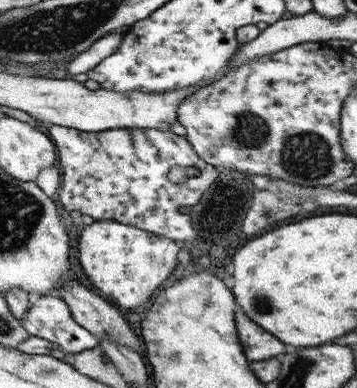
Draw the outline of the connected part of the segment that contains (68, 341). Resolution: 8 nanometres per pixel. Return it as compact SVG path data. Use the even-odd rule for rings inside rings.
M54 294L39 295L20 321L31 335L58 344L66 354L78 354L99 346L99 338L80 326L68 304Z

